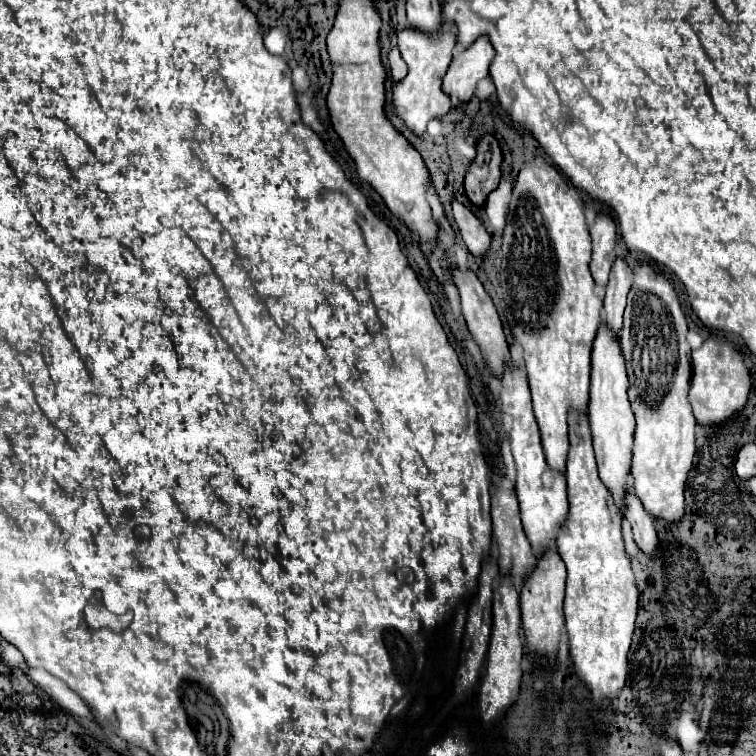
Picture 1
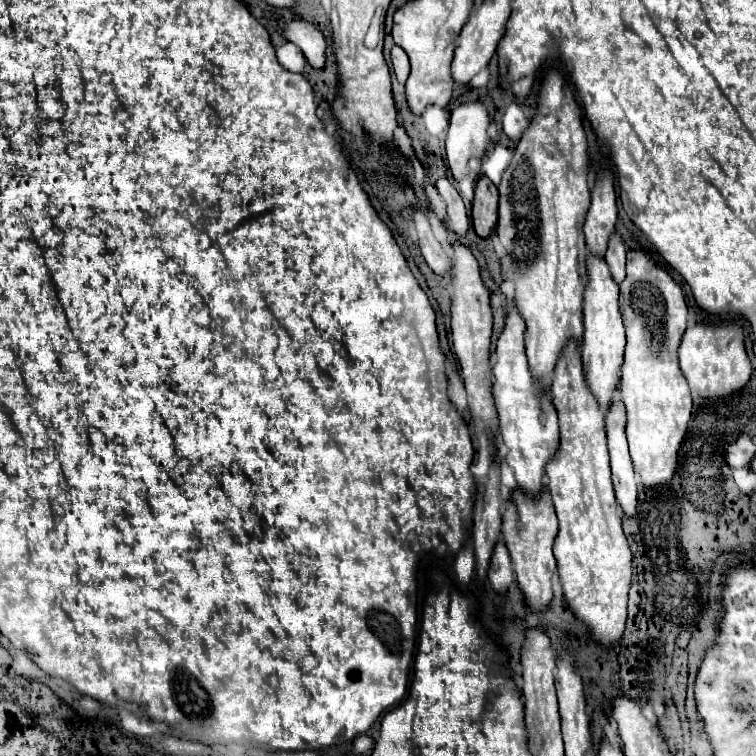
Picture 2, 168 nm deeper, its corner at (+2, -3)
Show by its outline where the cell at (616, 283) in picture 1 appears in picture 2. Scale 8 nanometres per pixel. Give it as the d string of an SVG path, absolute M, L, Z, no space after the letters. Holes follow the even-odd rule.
M616 230L612 232L612 236L608 240L608 250L604 254L604 260L610 266L610 272L612 272L614 280L620 284L624 280L624 276L626 276L626 272L624 272L624 264L626 264L626 244L624 244L622 236Z

